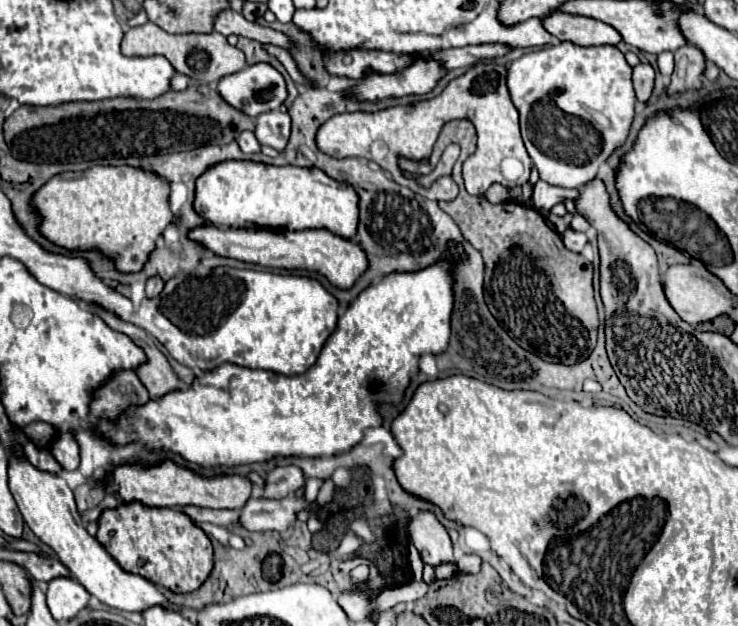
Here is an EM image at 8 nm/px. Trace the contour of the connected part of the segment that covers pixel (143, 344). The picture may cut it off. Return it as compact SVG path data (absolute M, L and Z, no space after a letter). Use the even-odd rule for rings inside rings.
M86 305L92 313L96 313L108 327L112 327L118 333L128 335L136 345L140 345L140 349L146 353L146 361L140 363L134 373L138 375L138 379L142 381L142 385L148 389L150 397L162 397L174 389L178 389L178 377L174 375L170 363L166 361L166 357L160 353L160 349L154 345L154 341L148 337L148 333L132 323L122 321L118 315L114 315L112 311L100 307L100 305Z

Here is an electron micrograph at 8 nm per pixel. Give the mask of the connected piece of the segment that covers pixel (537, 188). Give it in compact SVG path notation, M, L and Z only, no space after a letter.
M538 181L534 185L534 197L532 197L532 203L534 203L534 209L536 211L542 211L542 215L548 215L548 211L556 205L556 203L562 203L564 199L576 199L578 197L578 189L562 189L562 187L554 187L554 185L548 185L546 181Z

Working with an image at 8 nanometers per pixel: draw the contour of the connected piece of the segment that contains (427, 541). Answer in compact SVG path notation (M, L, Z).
M418 513L418 517L410 521L408 533L412 537L412 543L420 551L424 563L432 567L438 567L440 563L454 563L450 535L434 517L434 513Z

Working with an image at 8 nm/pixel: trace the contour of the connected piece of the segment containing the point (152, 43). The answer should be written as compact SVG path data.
M144 23L140 27L132 27L124 33L122 53L128 57L148 57L148 55L164 55L178 73L184 73L198 81L218 81L224 75L242 71L246 67L244 53L238 47L232 47L224 35L220 33L168 33L154 23Z

